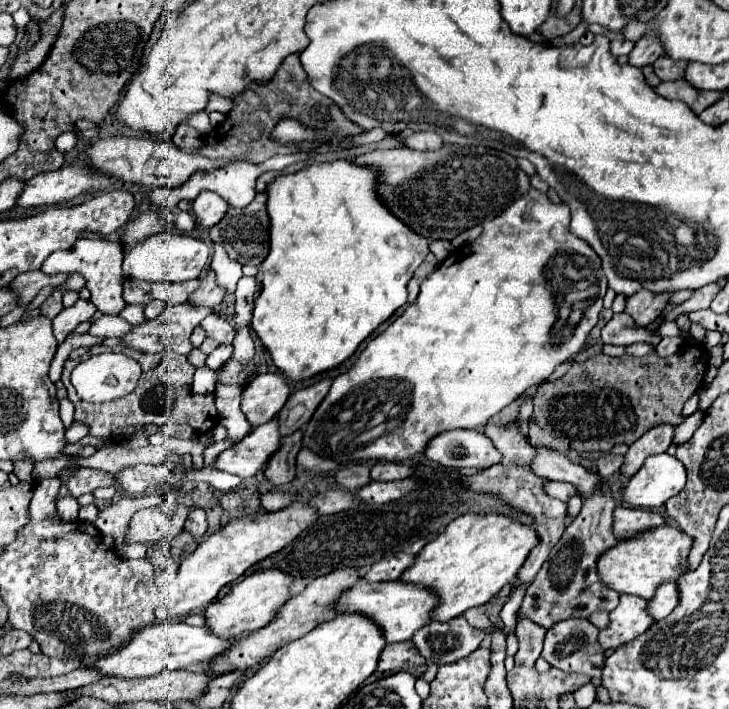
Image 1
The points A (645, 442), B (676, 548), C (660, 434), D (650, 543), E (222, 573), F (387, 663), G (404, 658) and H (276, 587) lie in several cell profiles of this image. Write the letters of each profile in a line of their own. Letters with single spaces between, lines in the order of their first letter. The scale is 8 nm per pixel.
A C
B D
E
F G
H

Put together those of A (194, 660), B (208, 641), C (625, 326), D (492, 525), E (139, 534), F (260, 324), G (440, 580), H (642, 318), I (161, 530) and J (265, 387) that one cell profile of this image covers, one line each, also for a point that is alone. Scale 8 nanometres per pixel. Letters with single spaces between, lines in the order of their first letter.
A B
C
D G
E I
F
H
J

